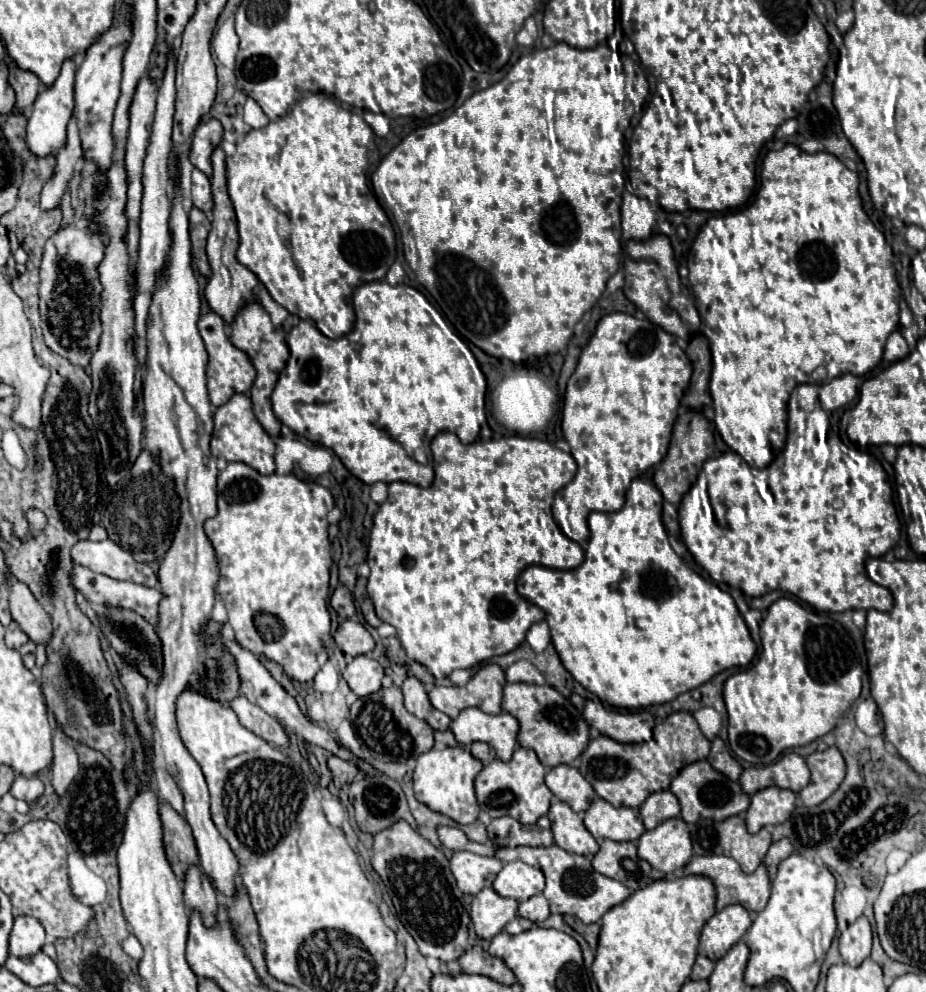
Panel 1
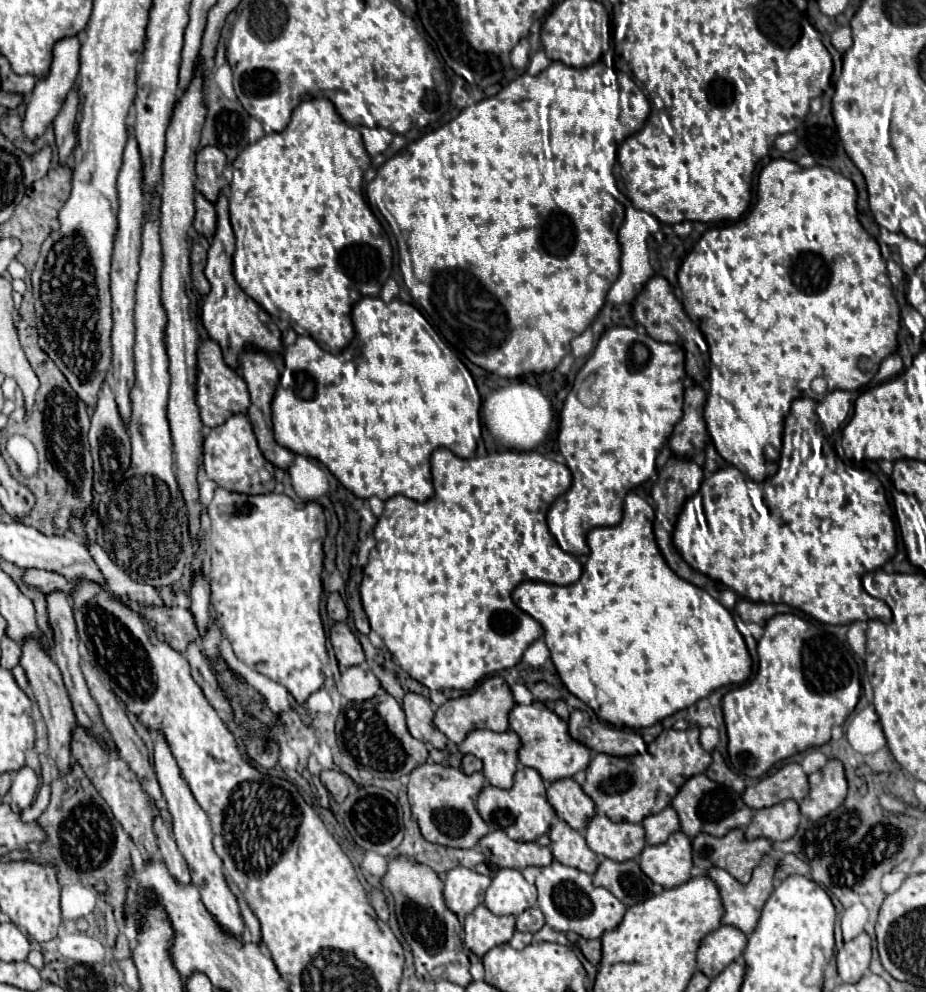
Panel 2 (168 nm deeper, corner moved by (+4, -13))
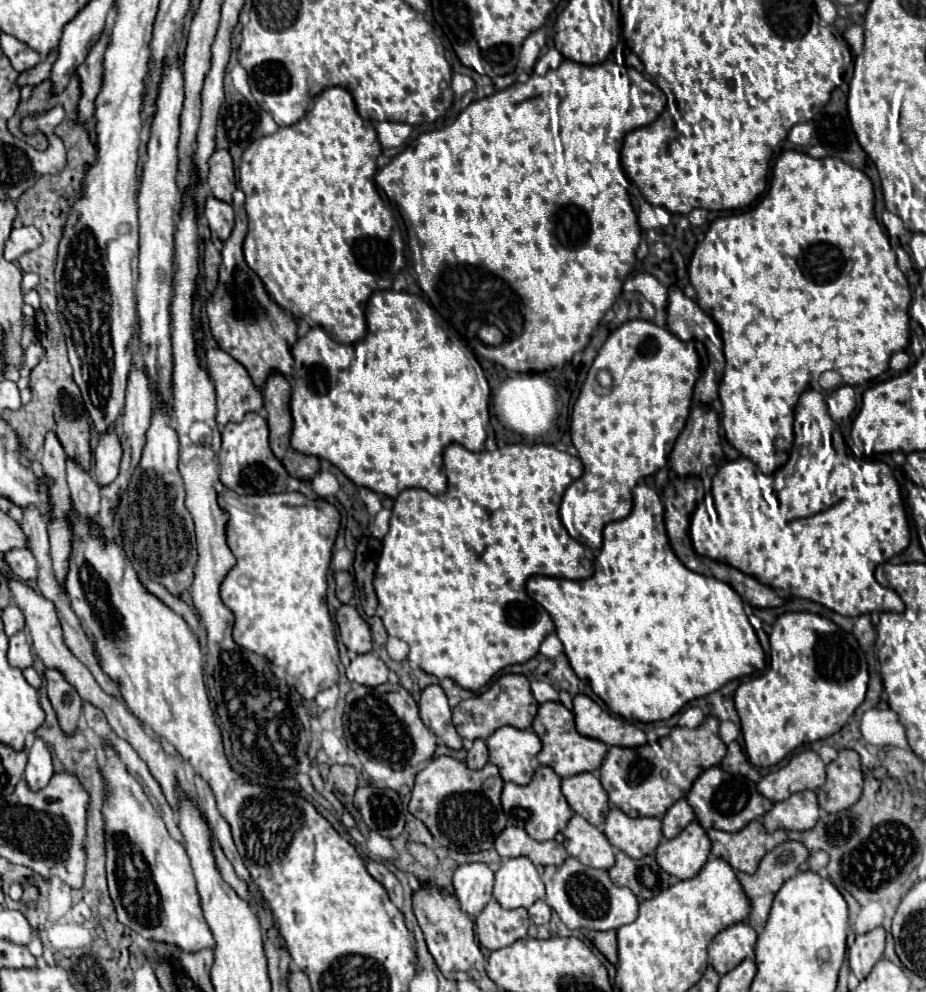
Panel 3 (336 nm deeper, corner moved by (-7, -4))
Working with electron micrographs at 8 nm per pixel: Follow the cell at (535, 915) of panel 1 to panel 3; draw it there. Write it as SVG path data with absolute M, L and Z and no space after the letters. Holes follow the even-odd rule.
M537 900L537 902L529 908L529 918L531 918L533 924L549 924L551 908L545 904L545 900Z

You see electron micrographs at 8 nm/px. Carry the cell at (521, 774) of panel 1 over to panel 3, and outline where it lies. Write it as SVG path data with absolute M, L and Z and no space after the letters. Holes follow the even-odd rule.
M539 766L535 770L531 784L527 784L527 786L505 782L503 794L501 794L501 804L503 804L503 812L509 820L509 824L523 828L533 840L539 840L539 842L553 840L555 834L561 832L573 816L573 810L569 808L563 792L561 792L561 778L547 766Z

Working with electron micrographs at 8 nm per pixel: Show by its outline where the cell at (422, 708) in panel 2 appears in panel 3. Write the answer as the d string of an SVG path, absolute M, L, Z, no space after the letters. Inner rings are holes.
M427 686L421 692L419 712L421 712L423 724L435 736L439 736L445 742L445 746L449 746L453 750L461 748L461 738L459 738L455 726L451 724L451 708L447 704L447 696L441 690L441 686Z

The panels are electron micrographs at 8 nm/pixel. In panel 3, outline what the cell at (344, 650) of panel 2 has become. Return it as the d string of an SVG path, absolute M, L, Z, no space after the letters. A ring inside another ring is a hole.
M341 604L335 610L335 620L339 624L341 640L349 652L353 652L353 654L371 652L371 648L373 648L371 628L351 604Z

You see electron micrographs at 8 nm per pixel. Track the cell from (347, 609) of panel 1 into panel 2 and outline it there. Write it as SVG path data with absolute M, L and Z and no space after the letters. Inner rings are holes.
M330 593L330 597L328 597L328 617L332 621L346 621L348 619L346 605L338 593Z

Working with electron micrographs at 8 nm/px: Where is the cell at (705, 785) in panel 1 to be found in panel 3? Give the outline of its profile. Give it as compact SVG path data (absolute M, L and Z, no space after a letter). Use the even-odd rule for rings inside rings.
M719 766L705 770L695 780L691 792L687 794L687 802L693 806L697 822L705 830L717 828L717 830L725 830L725 832L739 832L745 824L765 816L773 808L773 802L757 792L755 782L751 782L745 776L731 776L731 774L723 772Z

